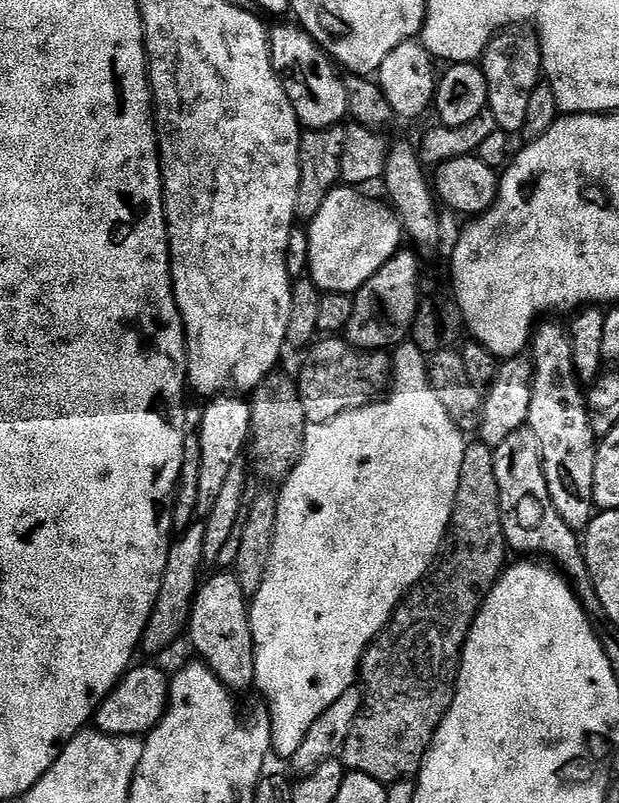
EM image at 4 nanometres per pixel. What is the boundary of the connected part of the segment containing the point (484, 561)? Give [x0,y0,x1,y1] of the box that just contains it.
[342,442,510,786]

